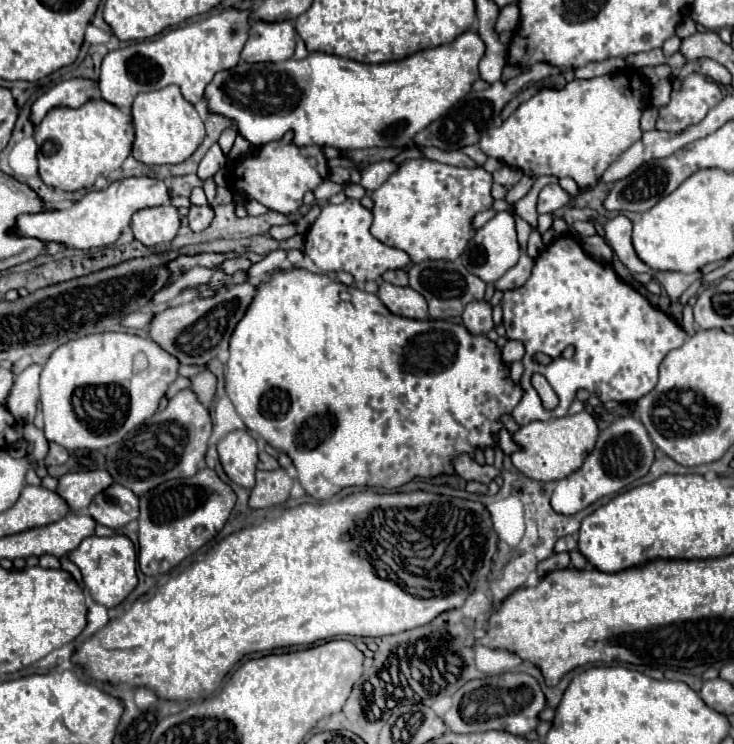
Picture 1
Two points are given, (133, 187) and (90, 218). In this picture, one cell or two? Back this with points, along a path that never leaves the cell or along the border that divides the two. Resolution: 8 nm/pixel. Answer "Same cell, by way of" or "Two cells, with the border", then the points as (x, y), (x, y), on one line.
Same cell, by way of (115, 210)

